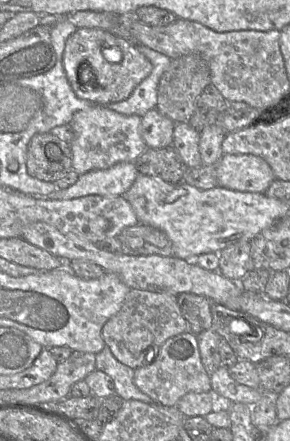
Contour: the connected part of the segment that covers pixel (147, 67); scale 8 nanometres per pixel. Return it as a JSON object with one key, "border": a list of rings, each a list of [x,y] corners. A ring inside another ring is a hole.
{"border":[[[77,28],[66,40],[62,61],[75,95],[96,105],[127,99],[152,70],[151,62],[136,48],[136,43],[98,28]],[[104,47],[117,50],[117,58],[107,60],[102,54]]]}

